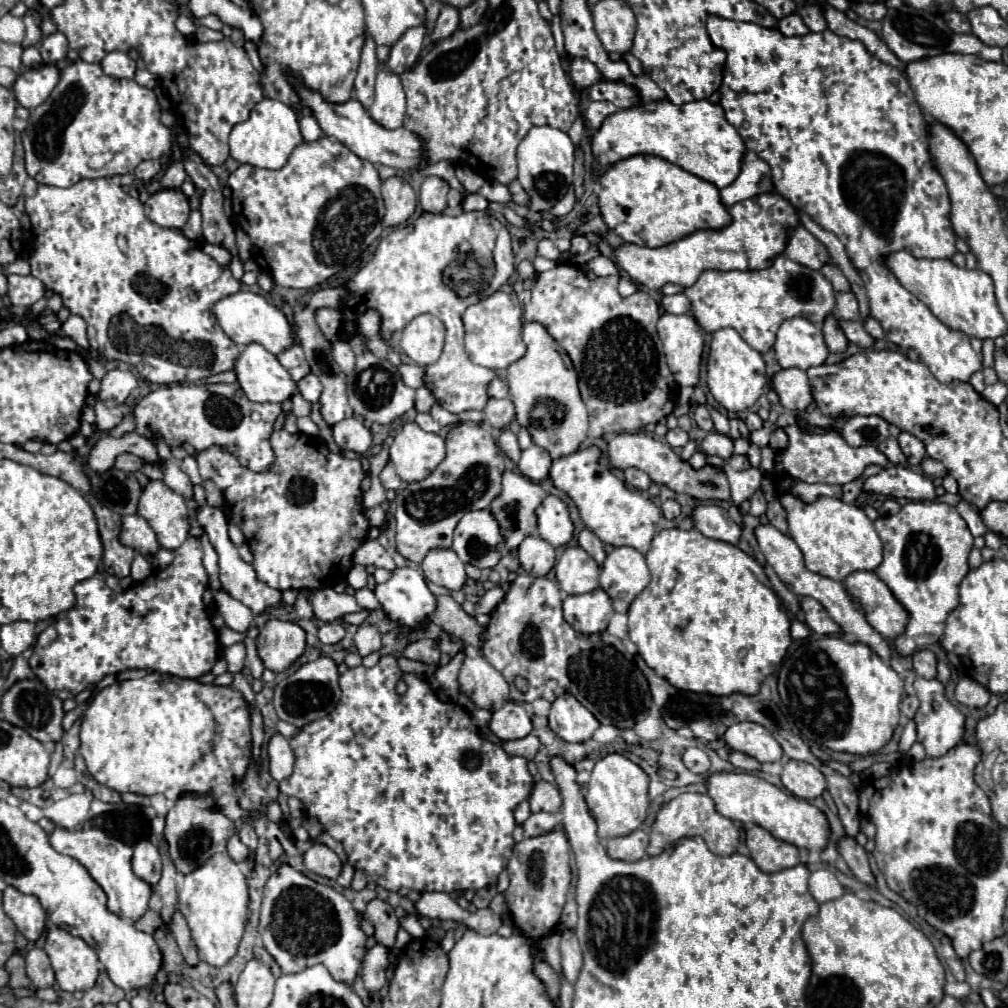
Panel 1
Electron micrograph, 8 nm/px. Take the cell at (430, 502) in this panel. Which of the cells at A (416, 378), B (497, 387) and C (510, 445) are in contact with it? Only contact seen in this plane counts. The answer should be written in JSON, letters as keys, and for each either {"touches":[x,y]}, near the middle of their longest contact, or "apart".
{"A":"apart","B":"apart","C":{"touches":[498,449]}}

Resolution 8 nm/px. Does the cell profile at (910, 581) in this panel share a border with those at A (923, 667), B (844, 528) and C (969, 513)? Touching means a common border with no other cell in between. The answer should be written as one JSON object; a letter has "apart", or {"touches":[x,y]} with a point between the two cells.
{"A":{"touches":[920,649]},"B":{"touches":[881,543]},"C":{"touches":[965,522]}}

